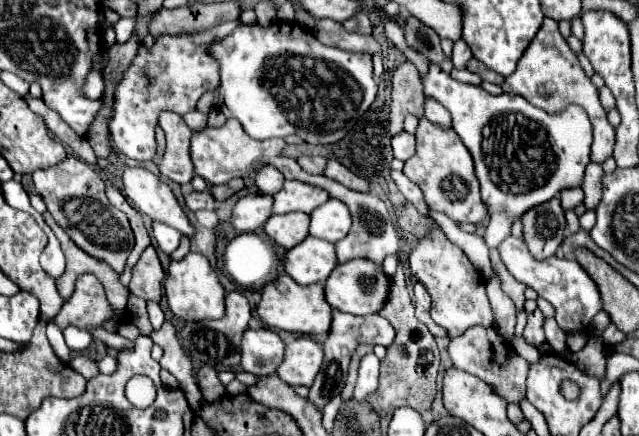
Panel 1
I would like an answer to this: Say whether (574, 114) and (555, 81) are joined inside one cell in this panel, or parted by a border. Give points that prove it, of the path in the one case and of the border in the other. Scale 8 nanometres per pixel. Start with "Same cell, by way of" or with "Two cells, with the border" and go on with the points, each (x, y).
Two cells, with the border (538, 107), (548, 113), (557, 113), (568, 107), (568, 105), (580, 105), (580, 107), (586, 110), (592, 122), (593, 135)

